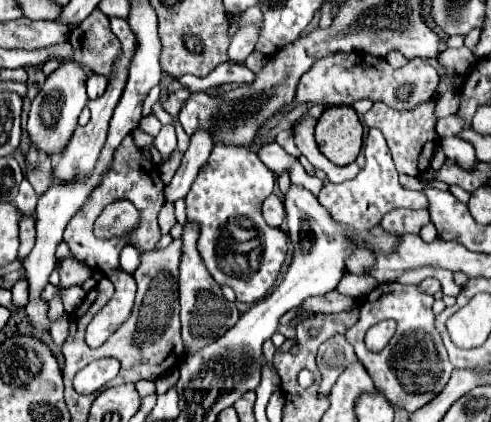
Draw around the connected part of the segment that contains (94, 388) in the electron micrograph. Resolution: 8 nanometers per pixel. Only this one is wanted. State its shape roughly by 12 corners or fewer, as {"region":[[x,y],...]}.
{"region":[[115,358],[87,364],[73,378],[79,394],[99,392],[119,372]]}

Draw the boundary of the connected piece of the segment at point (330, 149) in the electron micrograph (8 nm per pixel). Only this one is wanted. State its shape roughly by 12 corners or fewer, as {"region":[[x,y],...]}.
{"region":[[329,106],[315,142],[333,164],[351,164],[363,126],[351,106]]}

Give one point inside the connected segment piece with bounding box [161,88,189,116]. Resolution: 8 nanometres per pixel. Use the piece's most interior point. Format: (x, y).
(174, 101)

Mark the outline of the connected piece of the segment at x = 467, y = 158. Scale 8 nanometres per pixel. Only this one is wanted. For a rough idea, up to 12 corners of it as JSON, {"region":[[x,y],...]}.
{"region":[[453,136],[441,140],[449,160],[471,170],[475,150],[469,142]]}

